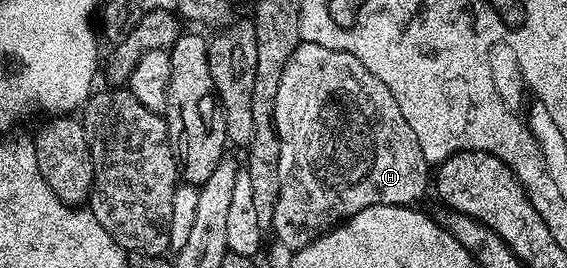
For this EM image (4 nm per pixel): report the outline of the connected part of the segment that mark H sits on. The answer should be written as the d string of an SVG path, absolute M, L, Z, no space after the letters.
M308 41L299 43L296 53L288 57L288 65L284 65L284 77L280 77L280 89L278 90L279 108L290 107L290 119L281 120L280 134L282 137L282 157L284 160L284 175L288 180L288 199L290 195L290 211L294 219L302 227L294 227L291 231L282 231L276 235L277 242L295 249L303 247L305 243L315 238L316 233L325 232L327 229L346 222L356 213L360 213L369 207L375 207L381 203L390 203L393 207L405 207L417 204L417 199L425 193L426 187L432 183L432 167L424 161L424 152L420 149L420 141L416 141L416 133L412 133L412 125L404 121L404 113L400 113L400 105L396 105L396 97L388 89L380 77L372 77L352 53L344 53L336 49L324 49L324 45L312 45Z

